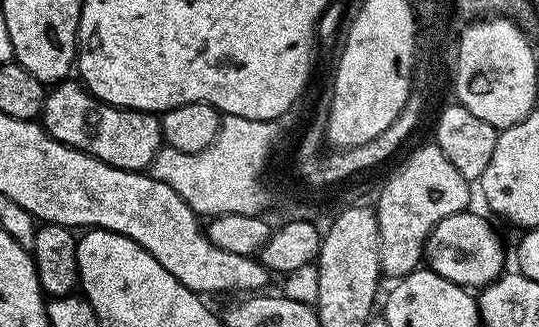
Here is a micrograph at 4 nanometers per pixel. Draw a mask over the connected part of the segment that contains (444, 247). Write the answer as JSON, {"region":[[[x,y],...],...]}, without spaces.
{"region":[[[473,209],[460,211],[439,221],[425,243],[423,259],[428,270],[466,289],[480,289],[488,283],[494,283],[507,267],[505,247],[496,229],[483,216],[476,215]]]}

